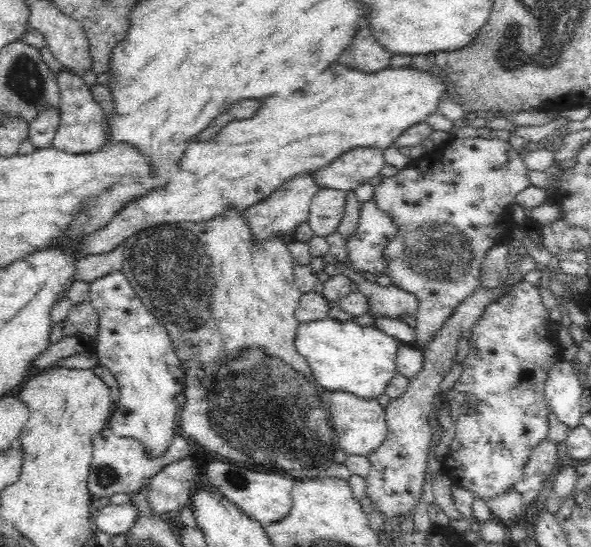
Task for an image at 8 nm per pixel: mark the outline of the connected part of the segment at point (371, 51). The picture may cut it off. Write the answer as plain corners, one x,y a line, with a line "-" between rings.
364,26
354,35
345,51
340,53
338,63
366,73
376,73
380,69
388,68
392,57
393,55
376,41
372,28

